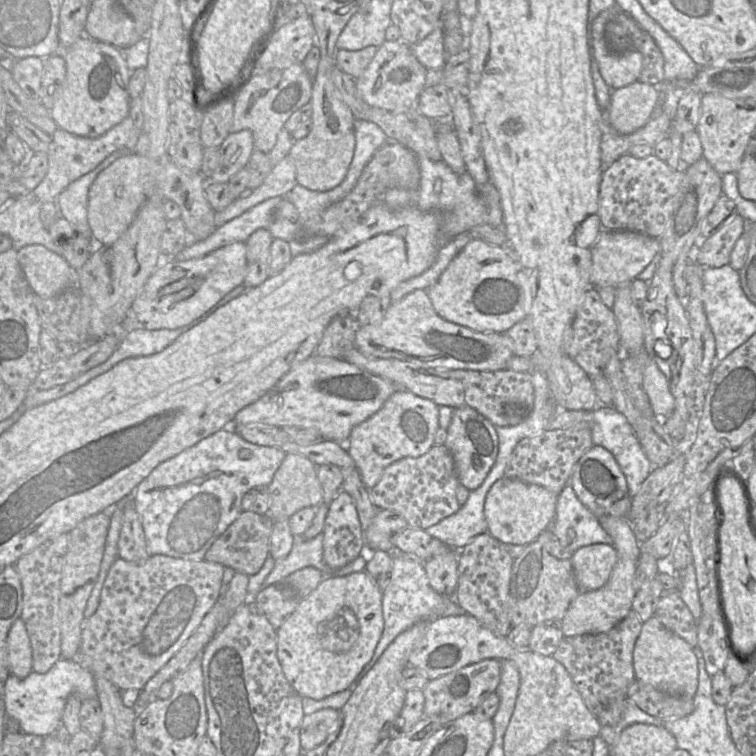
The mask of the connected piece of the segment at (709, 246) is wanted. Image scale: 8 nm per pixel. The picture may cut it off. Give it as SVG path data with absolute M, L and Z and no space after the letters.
M737 212L713 235L694 245L694 259L703 267L721 267L730 263L731 251L738 238L747 231L748 222Z

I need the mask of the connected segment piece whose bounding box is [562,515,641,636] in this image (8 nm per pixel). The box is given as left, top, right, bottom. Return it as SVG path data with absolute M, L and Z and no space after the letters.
M604 515L598 517L602 528L611 536L613 546L618 554L618 561L608 582L601 588L579 593L571 603L564 618L562 628L564 636L579 636L583 634L600 634L618 625L631 611L635 597L633 580L637 563L641 555L640 542L636 539L630 522L626 517Z

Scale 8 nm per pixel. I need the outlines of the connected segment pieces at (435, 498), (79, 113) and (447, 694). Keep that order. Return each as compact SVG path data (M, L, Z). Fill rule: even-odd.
M433 445L420 457L405 457L387 466L377 482L369 490L370 500L377 510L393 510L404 517L408 527L426 530L442 519L452 515L460 505L456 499L456 488L458 487L457 471L454 459L445 445Z
M79 38L56 55L61 55L66 63L62 90L50 110L59 129L77 136L96 138L129 116L130 71L120 49L94 39Z
M491 658L430 680L422 689L425 698L424 716L440 716L444 724L447 724L467 713L474 712L491 693L497 690L500 677L501 661Z

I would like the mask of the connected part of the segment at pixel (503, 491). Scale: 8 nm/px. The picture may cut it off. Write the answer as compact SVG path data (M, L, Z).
M502 477L489 489L484 502L487 531L504 544L527 545L555 518L557 495L539 485Z

